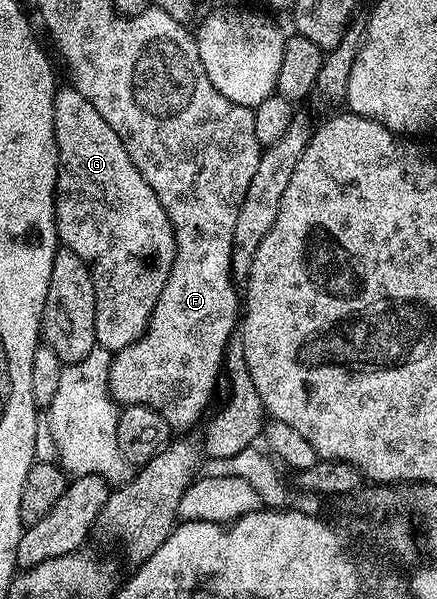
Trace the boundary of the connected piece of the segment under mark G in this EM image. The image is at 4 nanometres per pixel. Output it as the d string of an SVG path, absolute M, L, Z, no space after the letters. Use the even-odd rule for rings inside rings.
M74 86L57 87L54 98L54 134L60 151L60 173L56 179L56 234L63 247L74 250L88 264L96 295L96 343L115 354L140 339L168 281L176 257L176 231L158 202L158 194L142 178L138 166L126 154L122 138L110 130L106 118L82 98Z

